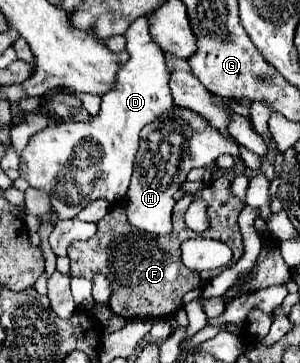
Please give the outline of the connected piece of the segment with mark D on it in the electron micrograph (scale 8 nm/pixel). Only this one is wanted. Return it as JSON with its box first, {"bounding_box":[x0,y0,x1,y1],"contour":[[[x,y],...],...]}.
{"bounding_box":[20,18,176,224],"contour":[[[148,18],[134,20],[124,38],[130,60],[118,70],[114,88],[102,96],[100,114],[86,122],[50,124],[42,132],[36,132],[22,150],[20,176],[32,188],[44,190],[52,200],[50,212],[42,216],[44,222],[58,224],[60,220],[74,218],[86,204],[98,198],[106,198],[108,202],[122,200],[130,184],[140,130],[146,124],[162,120],[162,116],[170,116],[176,106],[168,88],[170,72],[164,64],[164,54],[150,40]]]}

